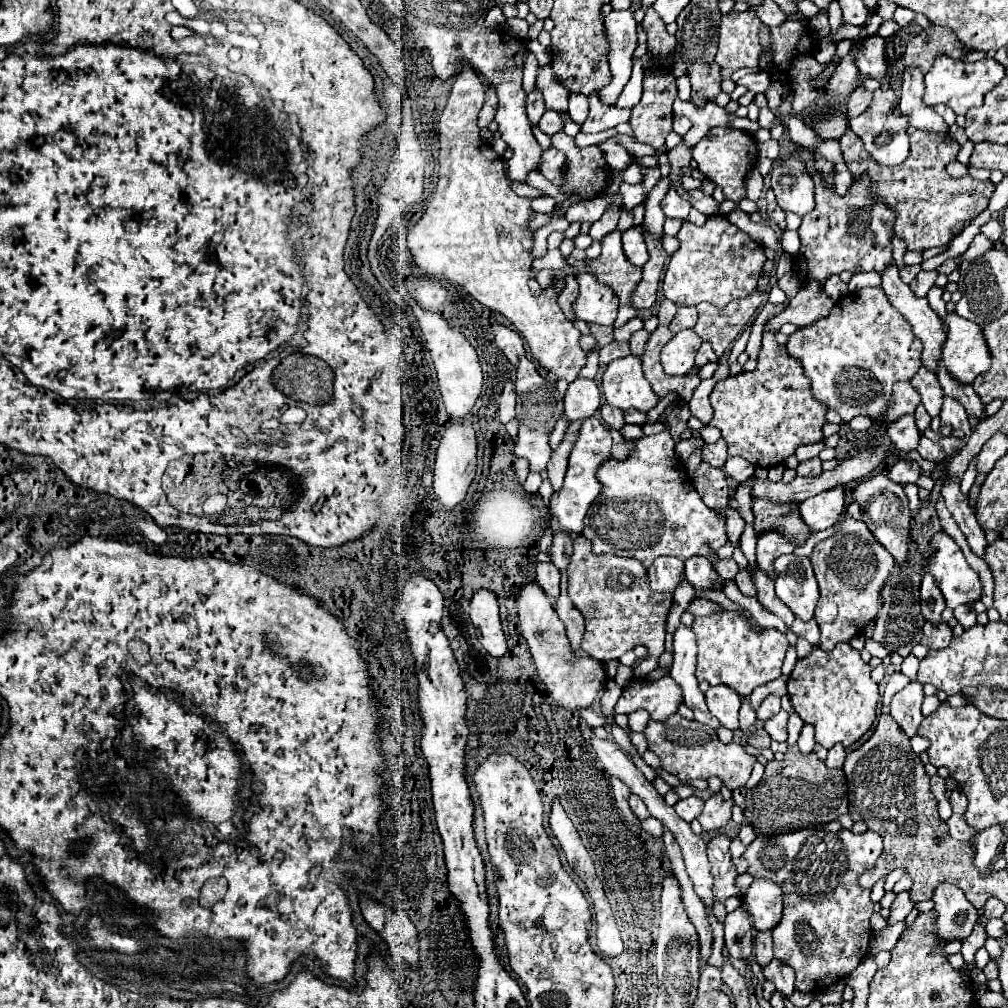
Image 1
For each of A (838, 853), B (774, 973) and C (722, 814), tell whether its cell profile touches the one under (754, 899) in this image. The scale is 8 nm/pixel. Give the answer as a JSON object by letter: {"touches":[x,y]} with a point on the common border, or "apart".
{"A":{"touches":[782,896]},"B":"apart","C":"apart"}

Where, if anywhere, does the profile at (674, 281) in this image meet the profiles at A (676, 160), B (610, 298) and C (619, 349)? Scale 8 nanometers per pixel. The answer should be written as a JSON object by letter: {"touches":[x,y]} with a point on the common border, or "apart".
{"A":"apart","B":"apart","C":"apart"}

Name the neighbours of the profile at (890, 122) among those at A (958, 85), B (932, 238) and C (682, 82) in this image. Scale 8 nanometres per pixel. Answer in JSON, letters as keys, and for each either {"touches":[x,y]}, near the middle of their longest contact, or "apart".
{"A":"apart","B":{"touches":[874,157]},"C":"apart"}

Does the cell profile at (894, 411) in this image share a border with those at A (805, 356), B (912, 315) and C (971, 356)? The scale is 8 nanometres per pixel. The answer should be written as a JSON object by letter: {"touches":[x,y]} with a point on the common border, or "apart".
{"A":{"touches":[892,393]},"B":"apart","C":"apart"}

